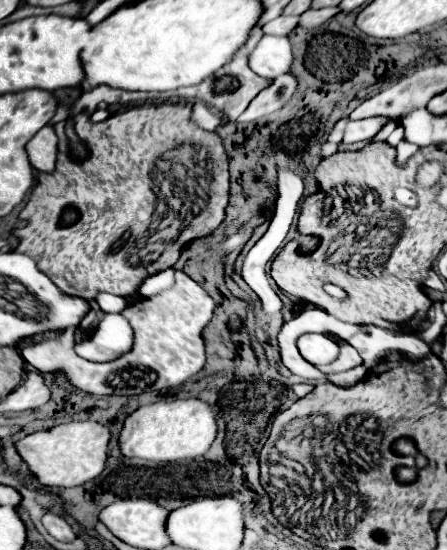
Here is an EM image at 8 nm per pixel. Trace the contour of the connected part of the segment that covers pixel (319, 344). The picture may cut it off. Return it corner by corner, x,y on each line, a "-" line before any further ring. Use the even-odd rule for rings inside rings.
305,334
297,340
297,348
311,364
329,364
339,356
339,344
327,334

